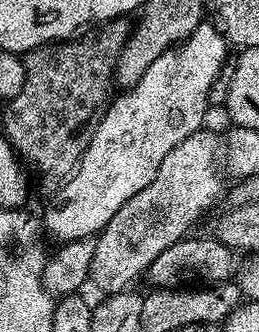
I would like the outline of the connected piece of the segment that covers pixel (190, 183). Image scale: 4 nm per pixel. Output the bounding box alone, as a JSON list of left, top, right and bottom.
[89,129,223,295]

